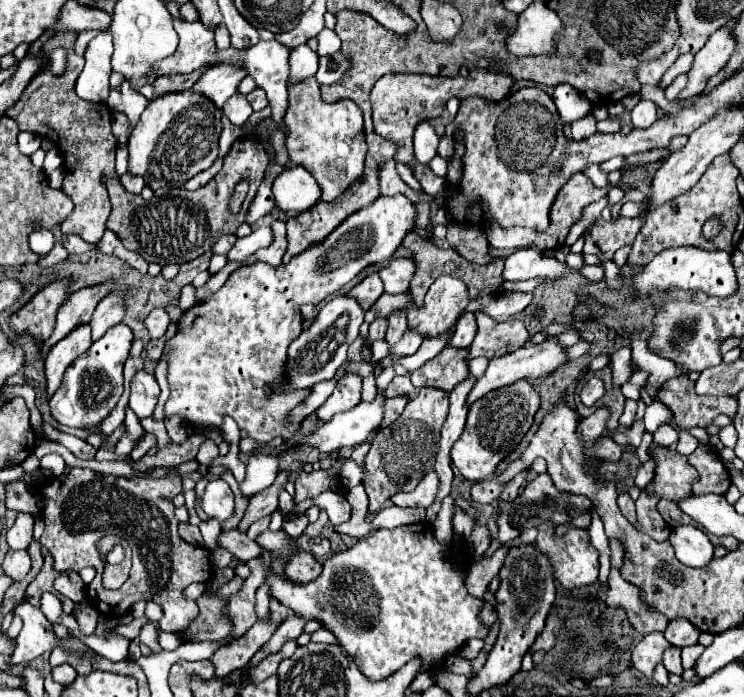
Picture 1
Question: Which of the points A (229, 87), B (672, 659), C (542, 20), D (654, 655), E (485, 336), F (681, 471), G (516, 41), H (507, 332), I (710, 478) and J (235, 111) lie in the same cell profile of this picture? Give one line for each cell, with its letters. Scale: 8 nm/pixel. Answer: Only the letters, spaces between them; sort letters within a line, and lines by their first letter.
A
B
C G
D
E H
F
I
J

